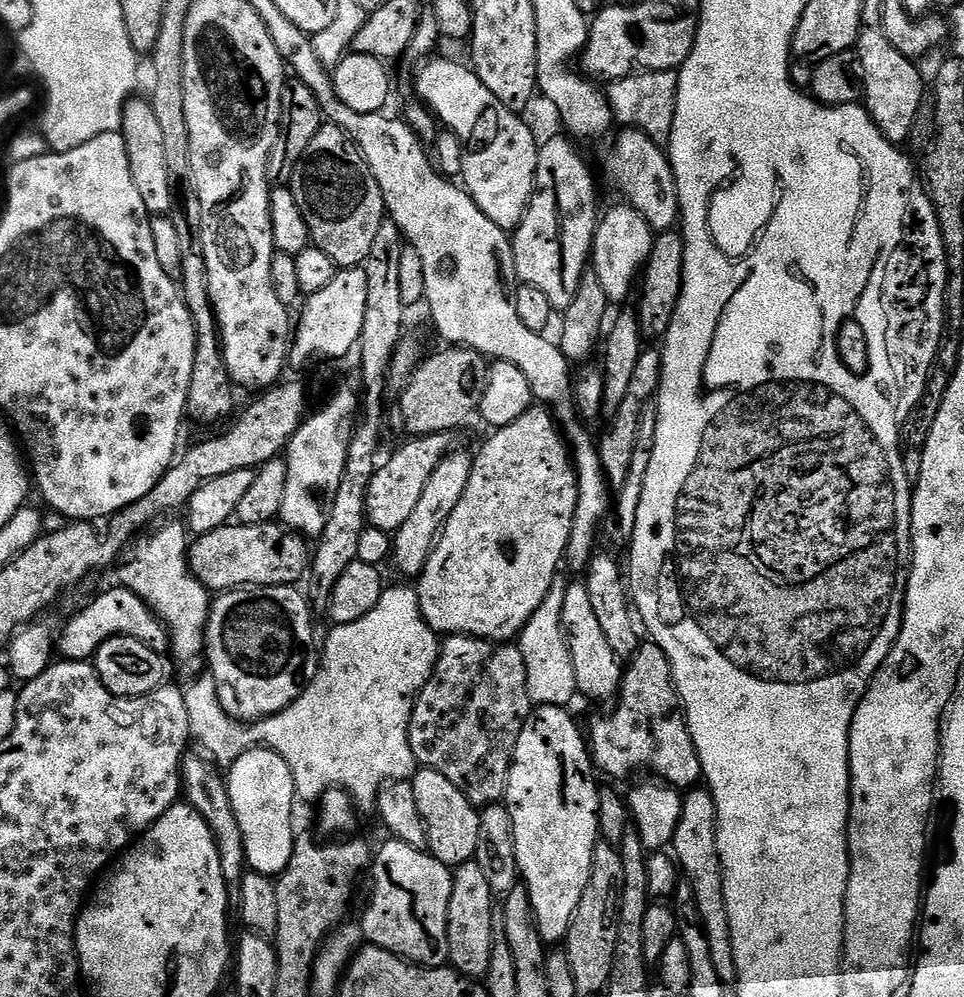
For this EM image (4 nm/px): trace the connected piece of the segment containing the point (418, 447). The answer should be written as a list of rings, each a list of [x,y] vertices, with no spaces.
[[[439,432],[405,439],[405,444],[385,464],[383,461],[382,466],[377,467],[370,482],[364,502],[367,523],[389,534],[400,529],[402,522],[410,518],[414,506],[418,506],[418,498],[422,498],[422,490],[426,490],[426,482],[430,480],[430,474],[434,472],[438,462],[442,462],[442,458],[457,447],[456,438],[451,432]]]

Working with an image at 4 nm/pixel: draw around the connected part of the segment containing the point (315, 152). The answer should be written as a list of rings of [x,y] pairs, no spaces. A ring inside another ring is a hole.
[[[321,123],[318,134],[310,138],[310,146],[306,146],[306,154],[302,154],[300,164],[294,166],[290,187],[308,227],[311,247],[322,250],[322,254],[326,254],[326,258],[330,258],[337,269],[363,266],[370,254],[370,245],[378,234],[378,226],[382,226],[386,219],[384,199],[378,190],[378,182],[374,182],[370,174],[368,163],[360,154],[360,149],[339,126]]]

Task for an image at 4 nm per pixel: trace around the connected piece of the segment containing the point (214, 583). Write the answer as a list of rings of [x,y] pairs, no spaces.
[[[229,522],[223,528],[191,541],[188,565],[194,578],[198,578],[198,582],[202,582],[202,586],[212,594],[235,592],[237,588],[273,588],[283,584],[296,586],[309,571],[310,544],[299,532],[285,528],[279,522]]]

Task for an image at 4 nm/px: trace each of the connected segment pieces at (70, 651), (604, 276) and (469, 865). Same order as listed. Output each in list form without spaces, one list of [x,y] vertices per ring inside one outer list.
[[[113,586],[109,592],[101,594],[97,600],[92,600],[77,616],[68,620],[68,625],[58,632],[58,652],[65,661],[82,660],[91,661],[96,651],[106,642],[115,636],[129,636],[146,646],[150,650],[164,654],[169,651],[168,631],[164,624],[148,609],[133,592],[119,586]]]
[[[619,202],[613,208],[603,209],[602,215],[596,222],[596,233],[592,243],[590,271],[598,278],[602,290],[606,290],[606,298],[610,302],[624,300],[633,295],[638,281],[641,279],[644,263],[650,258],[654,233],[646,218],[638,214],[632,205]]]
[[[474,859],[458,865],[452,873],[450,914],[446,914],[448,964],[468,980],[483,981],[490,970],[491,933],[494,920],[493,892]]]

